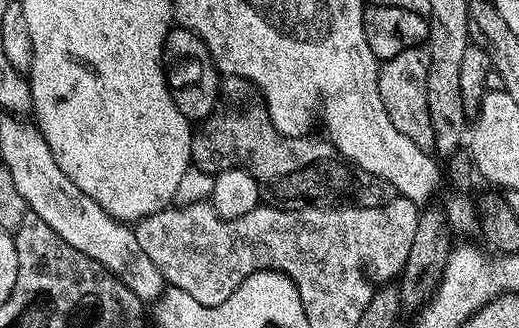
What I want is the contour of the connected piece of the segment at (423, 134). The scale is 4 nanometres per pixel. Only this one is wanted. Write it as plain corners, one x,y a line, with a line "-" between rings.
428,46
412,47
399,57
391,57
380,64
377,73
379,97
383,97
383,109
387,109
387,117
391,117
391,125
399,129
419,149
432,152
435,148
435,129
431,125
429,97
427,95
427,79
431,69
431,57

